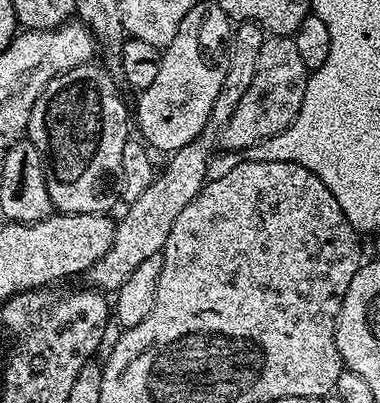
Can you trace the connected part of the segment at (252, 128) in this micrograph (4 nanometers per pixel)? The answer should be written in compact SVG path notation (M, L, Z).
M265 37L258 56L258 72L254 72L250 88L246 88L238 108L234 108L234 116L220 129L219 145L228 152L246 152L262 140L281 134L302 108L309 73L306 64L302 64L295 37Z

